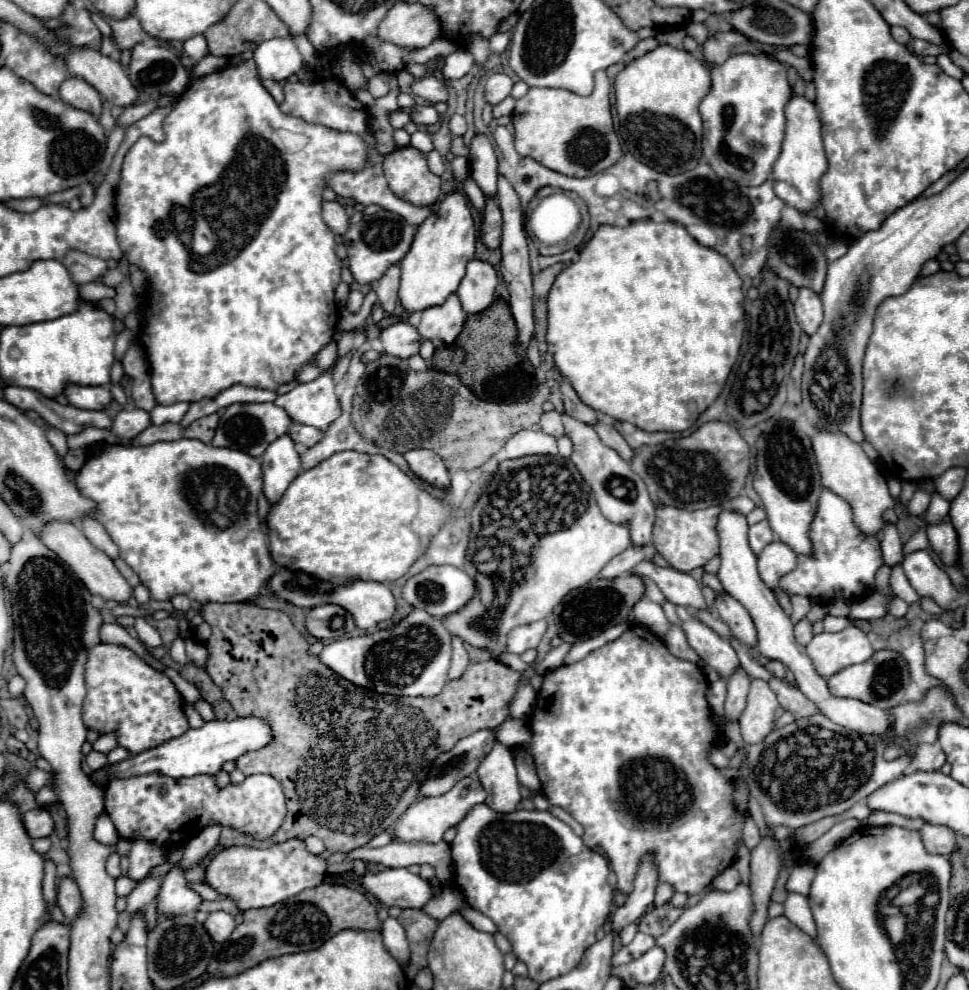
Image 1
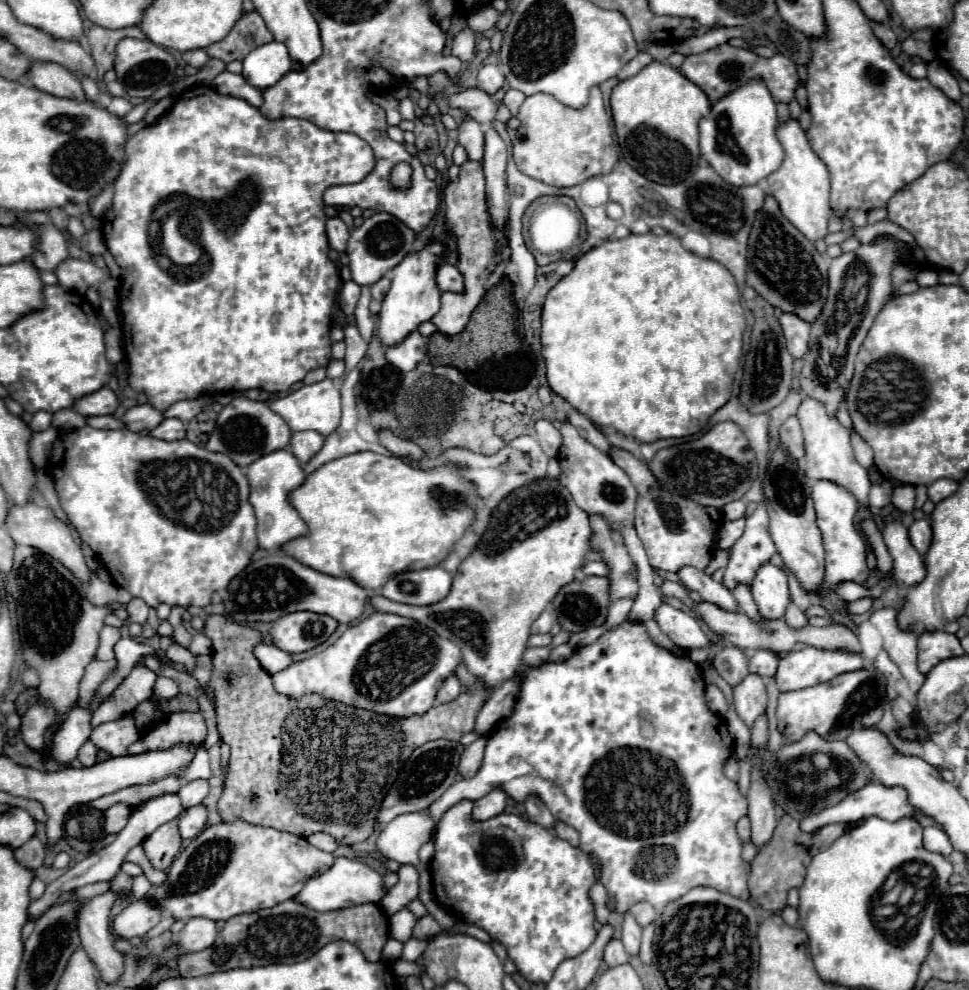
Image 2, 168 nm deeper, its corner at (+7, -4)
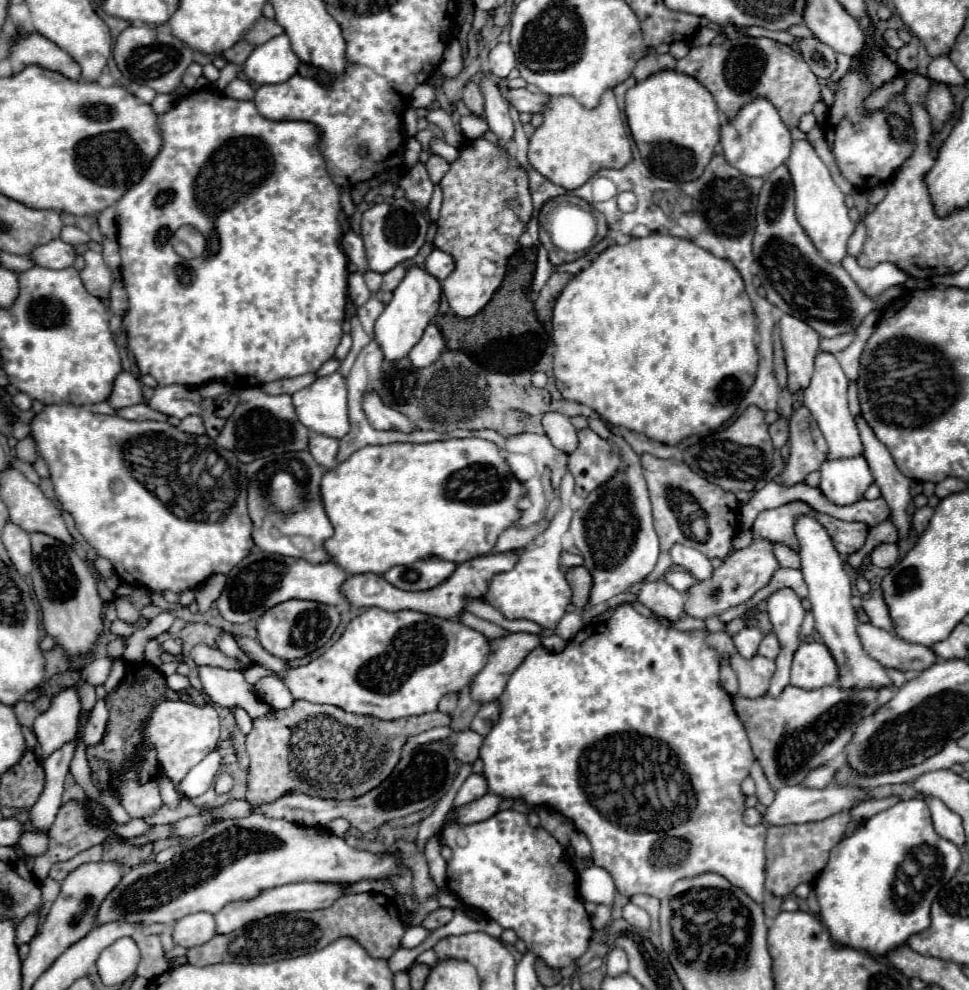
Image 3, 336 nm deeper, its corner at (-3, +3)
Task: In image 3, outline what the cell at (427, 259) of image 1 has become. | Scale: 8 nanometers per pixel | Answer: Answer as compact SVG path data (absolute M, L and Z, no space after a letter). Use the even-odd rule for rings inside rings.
M411 267L401 281L401 285L393 291L393 301L385 307L385 311L375 321L375 339L383 351L385 361L399 361L409 355L411 347L421 339L425 327L433 321L439 307L441 285L435 277L431 277L425 269Z

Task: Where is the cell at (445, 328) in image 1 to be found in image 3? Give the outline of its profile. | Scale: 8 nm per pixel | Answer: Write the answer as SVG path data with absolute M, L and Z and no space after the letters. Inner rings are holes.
M479 137L459 149L459 157L451 163L439 185L443 191L443 207L435 247L449 253L455 261L455 271L441 287L457 317L473 317L499 289L507 259L519 247L519 237L531 219L533 205L527 171L499 143Z

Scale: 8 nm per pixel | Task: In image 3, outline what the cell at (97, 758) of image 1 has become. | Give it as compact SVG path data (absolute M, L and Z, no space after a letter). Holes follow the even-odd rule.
M99 697L97 705L93 707L93 711L89 713L89 719L85 723L85 743L97 745L103 739L105 725L107 725L107 707L105 707L105 701Z

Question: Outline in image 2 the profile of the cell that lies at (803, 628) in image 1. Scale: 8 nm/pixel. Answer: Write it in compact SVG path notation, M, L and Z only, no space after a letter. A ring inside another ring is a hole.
M791 602L789 606L787 606L787 614L785 614L785 618L783 618L791 628L805 628L807 626L807 616Z

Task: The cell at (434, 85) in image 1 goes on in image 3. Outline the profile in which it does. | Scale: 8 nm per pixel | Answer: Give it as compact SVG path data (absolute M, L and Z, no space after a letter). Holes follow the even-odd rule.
M513 89L503 93L507 101L511 101L517 111L525 111L525 113L543 113L545 103L549 101L549 97L545 93L529 93L527 89Z

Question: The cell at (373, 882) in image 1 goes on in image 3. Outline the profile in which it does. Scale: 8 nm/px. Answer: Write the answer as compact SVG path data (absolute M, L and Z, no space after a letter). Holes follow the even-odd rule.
M293 883L293 885L283 885L283 887L273 887L267 891L261 891L255 899L243 899L243 903L229 903L215 915L215 925L217 933L231 933L243 923L251 923L255 919L263 919L273 913L293 913L293 911L315 911L315 909L325 909L333 905L339 897L343 897L347 885L331 885L331 883Z

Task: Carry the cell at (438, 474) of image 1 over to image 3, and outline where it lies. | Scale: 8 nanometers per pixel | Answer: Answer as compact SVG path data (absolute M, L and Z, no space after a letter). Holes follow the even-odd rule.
M365 391L363 413L367 415L367 421L379 431L389 431L389 429L397 429L397 431L405 431L405 433L413 431L411 421L403 413L395 411L393 407L387 407L375 391Z

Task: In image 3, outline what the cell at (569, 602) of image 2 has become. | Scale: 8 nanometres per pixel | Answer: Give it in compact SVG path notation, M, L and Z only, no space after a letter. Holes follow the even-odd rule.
M571 567L567 571L567 581L573 589L573 605L577 609L585 607L589 599L589 589L591 589L591 575L585 567Z

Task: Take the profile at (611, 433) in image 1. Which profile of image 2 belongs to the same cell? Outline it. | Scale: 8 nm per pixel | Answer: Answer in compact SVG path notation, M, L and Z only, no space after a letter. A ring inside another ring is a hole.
M613 446L609 450L609 458L627 472L633 486L637 488L635 526L637 526L639 538L643 540L649 564L663 572L677 572L677 570L681 570L681 566L693 566L693 568L703 570L715 552L717 530L723 520L721 512L715 510L715 514L713 514L709 508L701 506L689 498L681 498L677 494L663 490L659 486L659 482L653 478L649 466L643 460L637 460L627 450Z

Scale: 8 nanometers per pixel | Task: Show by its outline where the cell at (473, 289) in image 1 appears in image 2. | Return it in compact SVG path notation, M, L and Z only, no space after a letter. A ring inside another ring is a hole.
M441 264L437 268L437 284L443 292L465 292L465 278L453 264Z

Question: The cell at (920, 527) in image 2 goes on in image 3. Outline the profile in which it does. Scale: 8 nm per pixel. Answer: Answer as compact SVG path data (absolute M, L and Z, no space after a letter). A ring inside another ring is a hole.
M925 505L925 507L917 509L917 511L913 513L913 519L911 519L911 525L913 525L913 529L915 529L917 533L923 533L923 531L925 531L925 527L929 525L929 519L931 519L931 515L933 515L933 509L931 509L929 505Z

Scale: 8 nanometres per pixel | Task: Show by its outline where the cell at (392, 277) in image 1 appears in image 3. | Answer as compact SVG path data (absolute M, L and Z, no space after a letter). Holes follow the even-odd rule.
M397 265L397 267L393 267L391 271L383 273L383 285L381 285L381 291L395 291L395 287L401 283L403 277L405 277L403 265Z

